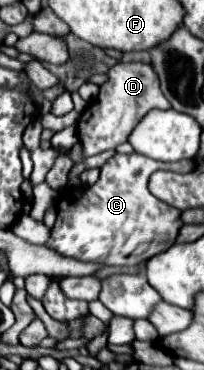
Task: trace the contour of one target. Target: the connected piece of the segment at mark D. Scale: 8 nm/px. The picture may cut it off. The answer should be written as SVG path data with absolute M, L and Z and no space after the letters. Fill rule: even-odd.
M119 62L107 72L107 82L101 84L99 96L91 102L79 122L77 122L77 136L83 146L85 156L95 156L105 150L115 150L119 144L127 142L133 128L141 122L141 118L153 108L171 108L167 98L159 88L159 78L149 64L143 62Z

